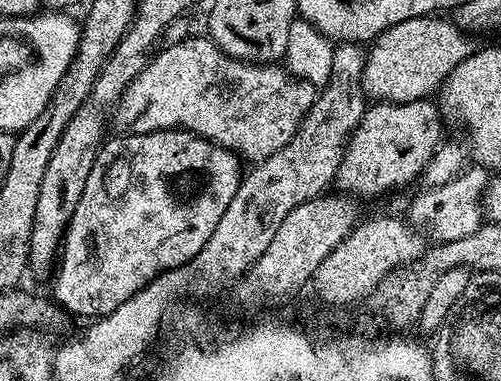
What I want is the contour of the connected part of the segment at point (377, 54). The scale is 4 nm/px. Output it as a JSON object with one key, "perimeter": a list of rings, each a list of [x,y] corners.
{"perimeter":[[[447,16],[410,18],[401,20],[401,24],[393,24],[393,28],[378,34],[366,51],[363,93],[375,102],[412,102],[418,98],[430,99],[442,87],[443,82],[453,72],[453,68],[457,68],[461,60],[475,53],[477,46],[476,43],[471,43],[471,38],[472,35],[468,31],[462,30]]]}

